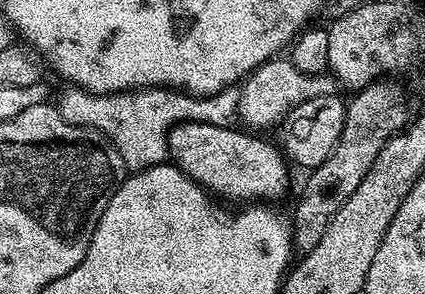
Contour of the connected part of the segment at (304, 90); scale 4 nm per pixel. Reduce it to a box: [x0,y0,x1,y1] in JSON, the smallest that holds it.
[236,56,338,132]

